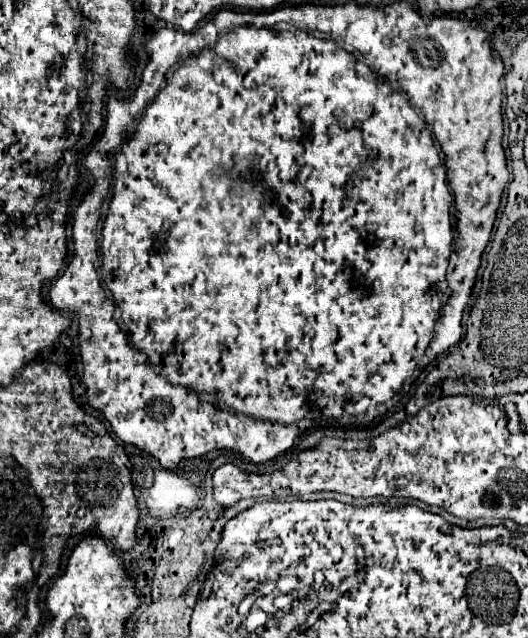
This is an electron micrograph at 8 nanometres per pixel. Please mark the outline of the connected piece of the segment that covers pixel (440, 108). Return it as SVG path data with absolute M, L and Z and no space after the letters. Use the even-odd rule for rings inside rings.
M347 1L347 3L339 3L339 5L325 5L325 7L323 7L323 5L295 5L295 7L291 7L291 5L283 5L283 7L279 7L279 9L271 9L271 11L241 11L241 13L237 13L237 11L227 11L227 9L223 9L223 11L219 11L219 13L217 13L217 17L215 17L215 19L213 19L213 21L209 21L209 23L207 23L207 25L205 25L205 27L201 27L201 29L199 29L199 31L193 31L193 33L183 33L183 31L177 31L177 29L169 29L169 27L165 27L165 29L159 29L159 31L157 31L157 33L155 33L155 35L149 35L149 39L147 39L147 45L145 45L145 49L147 49L147 53L149 53L149 63L147 63L147 65L145 65L145 71L143 71L143 77L141 77L141 85L139 85L139 87L137 87L137 91L135 91L135 93L133 93L133 97L131 97L131 99L117 99L117 97L111 97L111 99L109 99L109 105L107 105L107 127L105 127L105 131L103 131L103 137L101 137L101 141L99 141L99 143L97 143L97 145L95 145L95 149L93 149L93 151L91 151L91 153L89 153L89 155L87 155L87 159L85 159L85 163L83 163L83 165L85 165L85 167L87 167L87 171L89 171L89 173L91 173L91 175L93 175L93 179L95 179L95 181L93 181L93 183L91 183L91 189L89 189L89 193L87 193L87 195L85 195L85 199L83 199L83 203L81 203L81 205L79 205L79 207L77 207L77 209L75 209L75 211L73 211L73 243L75 243L75 255L73 255L73 261L71 261L71 263L69 263L69 267L67 267L67 269L65 269L65 271L63 271L63 275L61 275L61 277L57 277L57 279L55 279L55 281L53 281L53 285L51 285L51 291L49 291L49 297L51 297L51 303L53 303L53 307L55 307L55 309L65 309L65 311L71 311L71 313L75 313L75 315L77 315L77 321L79 321L79 341L81 341L81 357L83 357L83 381L85 381L85 387L87 387L87 399L89 399L89 405L91 405L91 407L93 407L93 409L97 409L97 411L101 411L101 413L103 413L103 417L105 417L105 419L107 419L107 421L109 421L109 423L111 423L111 427L113 427L113 431L115 431L115 433L117 433L117 437L119 437L119 439L121 439L121 441L123 441L123 443L131 443L131 445L135 445L135 447L139 447L139 449L141 449L141 451L147 451L147 453L151 453L151 455L153 455L153 457L157 457L157 459L159 459L159 461L161 461L161 465L163 465L163 467L165 467L165 469L173 469L173 467L175 467L175 465L177 465L177 463L179 463L179 461L181 461L181 459L185 459L185 457L201 457L201 455L205 455L205 453L209 453L209 451L215 451L215 449L217 449L217 451L233 451L233 453L241 453L241 455L243 455L243 457L245 457L245 459L249 459L249 461L253 461L253 463L265 463L265 461L271 461L271 459L273 459L273 457L277 457L277 455L281 455L281 453L285 453L285 451L287 451L287 449L291 449L291 447L293 447L293 441L295 441L295 437L297 437L297 435L299 435L299 433L303 433L303 429L297 429L297 427L289 427L289 423L297 423L297 421L301 421L301 419L305 419L305 417L307 417L307 415L309 415L309 419L319 419L319 417L331 417L331 419L339 419L339 417L343 417L343 415L363 415L363 413L365 413L365 411L367 411L367 407L369 407L369 405L377 405L377 403L385 403L385 401L389 401L389 399L391 399L391 397L393 397L393 395L395 395L395 393L397 393L397 391L399 391L399 389L401 389L401 385L403 385L403 381L405 381L405 379L407 379L407 377L409 377L409 375L411 375L411 373L413 373L413 371L415 371L415 365L417 365L417 361L419 361L419 359L421 359L421 357L423 357L423 353L425 353L425 361L427 361L427 363L429 363L429 361L433 361L433 359L435 359L435 357L437 357L437 355L441 355L441 353L445 353L445 351L447 351L447 349L449 349L449 347L453 347L453 345L455 345L455 343L459 343L459 339L461 339L461 335L463 335L463 327L461 327L461 319L463 319L463 311L465 311L465 307L467 307L467 303L469 303L469 301L471 301L471 289L473 289L473 283L475 283L475 277L477 277L477 269L479 269L479 263L481 263L481 253L483 253L483 249L485 249L485 245L487 245L487 241L489 241L489 237L491 237L491 235L492 235L492 232L493 232L493 227L494 227L494 224L495 224L495 221L496 221L496 218L497 218L497 213L498 213L498 209L499 209L499 203L501 203L501 195L503 195L503 189L505 189L505 185L507 185L507 181L509 181L509 171L507 171L507 163L505 163L505 153L503 153L503 145L501 145L501 137L503 137L503 119L501 119L501 97L503 97L503 89L501 89L501 77L503 77L503 73L505 73L505 71L503 71L503 61L501 61L501 57L499 57L499 53L497 53L497 51L493 51L493 45L491 45L491 39L489 39L489 41L487 41L487 31L483 31L483 29L477 29L477 27L471 27L471 25L467 25L467 23L465 23L465 21L461 21L461 19L453 19L453 17L449 17L449 15L435 15L435 17L431 17L431 19L427 19L427 25L425 25L425 21L423 21L423 19L421 19L421 15L419 15L419 9L417 9L417 7L415 7L415 5L413 5L413 3L411 3L411 1L395 1L395 3L391 3L391 5L383 5L383 7L377 7L377 5L359 5L359 3L355 3L355 1ZM173 65L179 65L179 67L177 67L177 69L175 69L175 73L173 73L173 77L171 77L171 79L169 79L169 83L167 83L167 85L165 85L165 89L161 89L161 85L163 85L163 81L165 81L165 75L167 75L167 71L169 71L169 69L171 69L171 67L173 67ZM144 110L145 110L145 115L143 115L143 117L141 117L141 119L139 119L139 121L137 121L137 125L135 125L135 133L133 133L133 135L129 135L129 133L131 133L131 129L133 129L133 122L134 122L134 121L135 121L135 119L137 119L137 118L138 118L138 117L139 117L139 116L141 116L141 115L142 115L142 114L143 114L143 112L144 112ZM341 115L367 115L367 121L363 121L363 123L361 123L361 125L355 125L355 127L353 127L353 129L349 129L349 131L345 131L345 133L343 133L343 129L341 129L341 127L339 127L339 121L341 121L341 119L339 119L339 117L341 117ZM351 139L357 139L357 141L361 141L361 143L355 143L355 145L351 145ZM119 147L121 147L121 151L119 151L119 155L117 155L117 173L115 173L115 175L117 175L117 181L115 181L115 185L113 185L113 195L111 195L111 193L109 193L109 191L111 191L111 171L113 171L113 169L111 169L111 163L109 163L109 161L111 161L111 157L113 157L113 153L115 153L115 151L117 151L117 149L119 149ZM105 165L109 165L109 169L107 169L107 173L105 173L105 171L103 171L103 167L105 167ZM109 195L111 195L111 201L109 201L109 211L107 211L107 217L105 217L105 225L103 225L103 240L102 240L102 235L101 235L101 234L100 234L100 233L101 233L101 203L103 203L103 201L105 201L105 199L107 199L107 197L109 197ZM449 267L453 267L453 271L451 271L451 273L449 273L449 275L448 275L448 273L447 273L447 271L448 271L448 269L449 269ZM118 308L119 308L119 309L120 309L120 323L117 323L117 322L116 322L116 320L115 320L115 319L114 319L114 315L115 315L115 313L116 313L116 312L115 312L115 311L116 311L116 309L118 309ZM149 361L151 361L151 363L153 363L153 365L161 365L161 367L165 367L165 369L171 369L171 371L173 371L173 375L175 375L175 377L177 377L177 379L181 379L181 385L185 385L185 387L181 387L181 385L173 385L173 383L169 383L169 381L167 381L167 379L165 379L165 377L163 377L163 375L159 375L159 373L155 373L155 371L153 371L153 367L151 367L151 365L149 365ZM195 391L197 391L197 393L199 393L199 395L203 395L203 397L205 397L205 399L209 399L209 401L213 401L213 403L217 403L217 405L227 405L227 407L229 407L229 409L231 409L231 411L235 411L235 413L229 413L229 411L221 411L221 409L219 409L219 407L217 407L217 405L213 405L213 403L207 403L207 401L201 401L201 399L199 399L199 395L197 395L197 393L195 393Z

